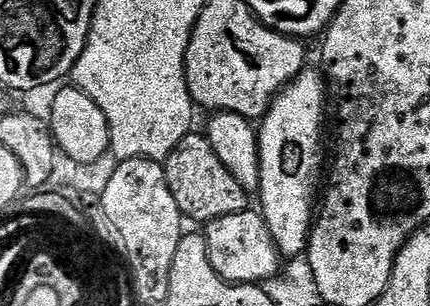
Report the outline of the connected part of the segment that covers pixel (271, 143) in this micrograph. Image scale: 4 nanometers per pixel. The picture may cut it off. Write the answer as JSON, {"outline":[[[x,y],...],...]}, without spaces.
{"outline":[[[303,70],[280,91],[257,127],[261,161],[258,206],[283,257],[302,256],[311,236],[313,208],[317,203],[315,182],[319,179],[319,154],[323,151],[323,110],[329,107],[328,87],[322,70]]]}

